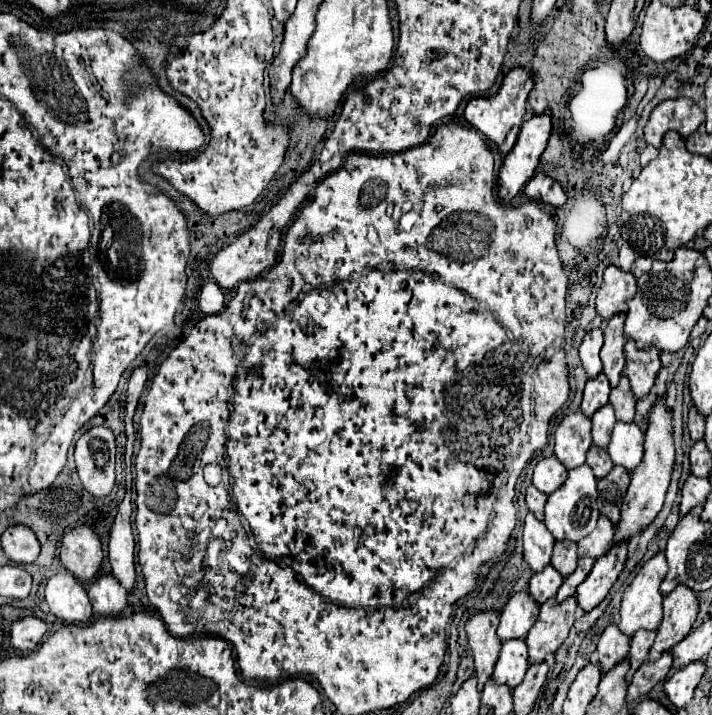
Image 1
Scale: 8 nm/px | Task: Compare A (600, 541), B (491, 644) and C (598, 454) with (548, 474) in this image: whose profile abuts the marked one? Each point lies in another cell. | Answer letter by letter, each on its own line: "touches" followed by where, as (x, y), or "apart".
A: apart
B: apart
C: apart

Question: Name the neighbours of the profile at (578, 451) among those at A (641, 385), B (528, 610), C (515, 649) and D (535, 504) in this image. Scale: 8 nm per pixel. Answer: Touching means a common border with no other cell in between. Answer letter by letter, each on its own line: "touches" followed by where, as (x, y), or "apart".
A: apart
B: apart
C: apart
D: apart

